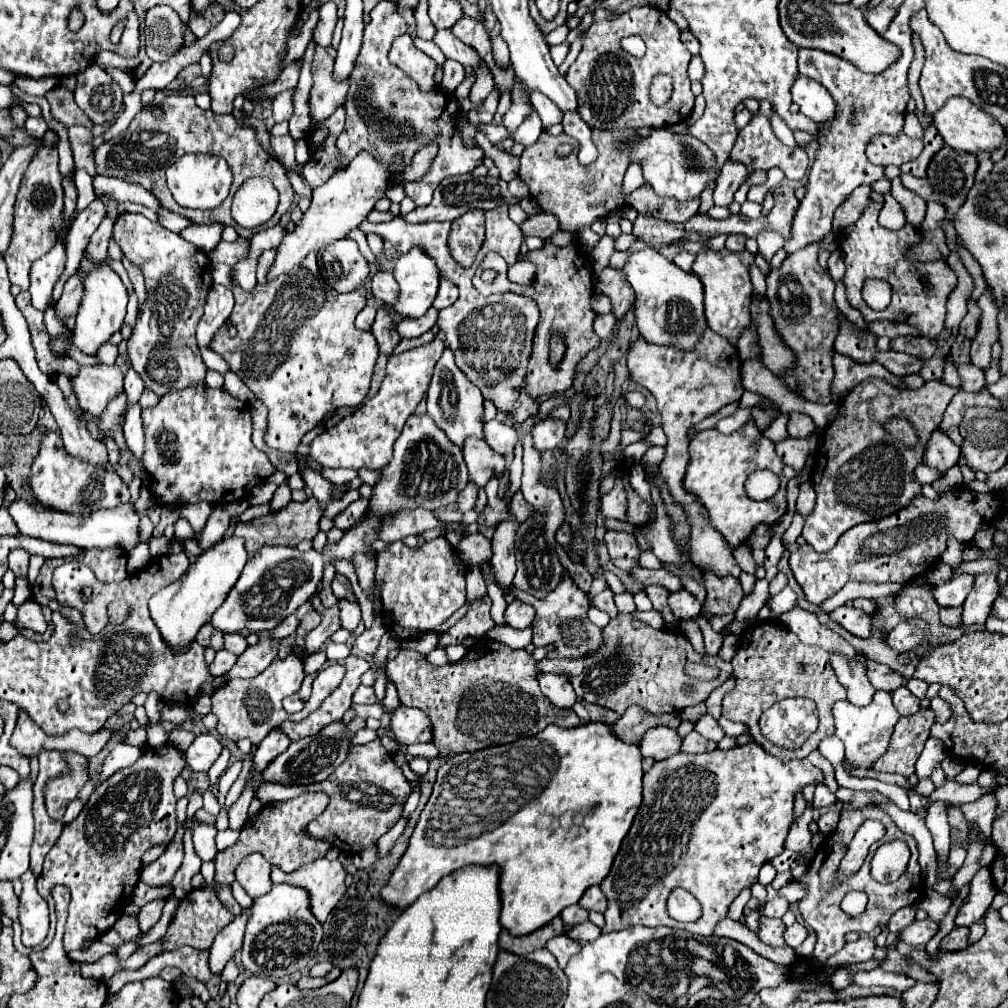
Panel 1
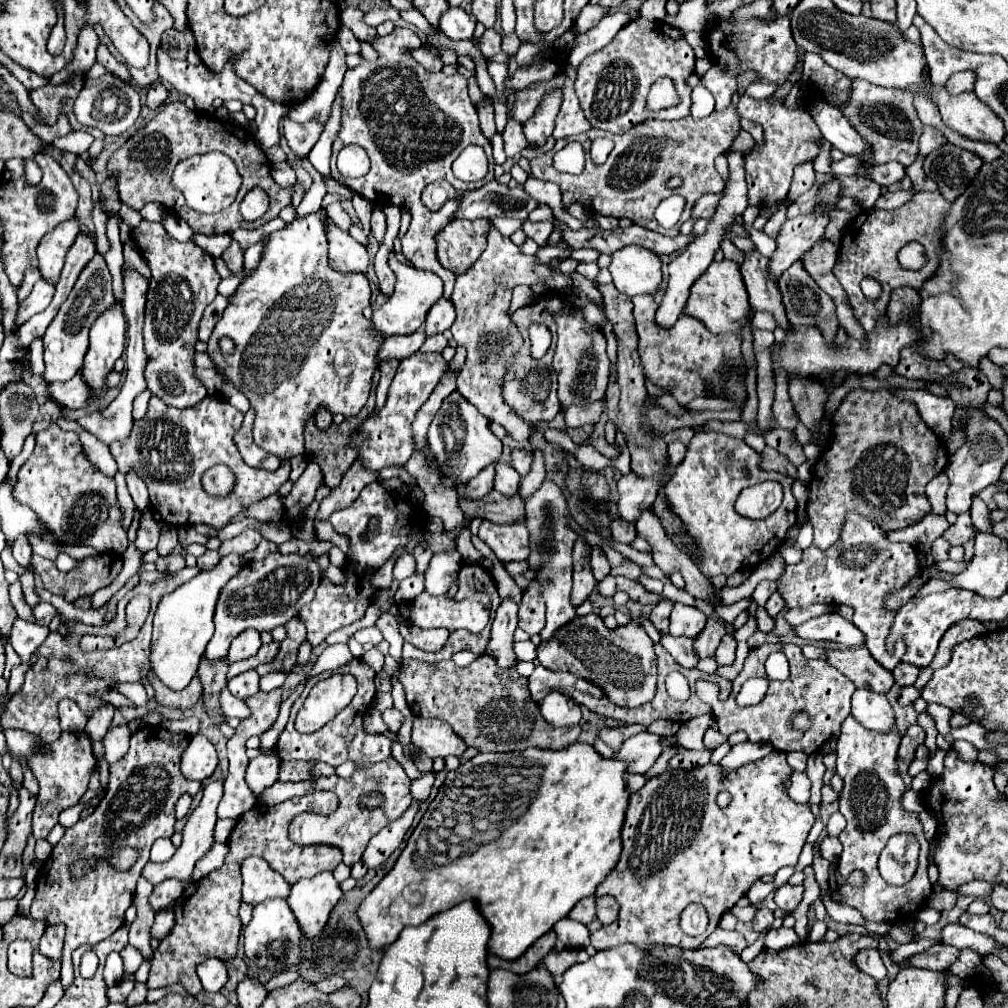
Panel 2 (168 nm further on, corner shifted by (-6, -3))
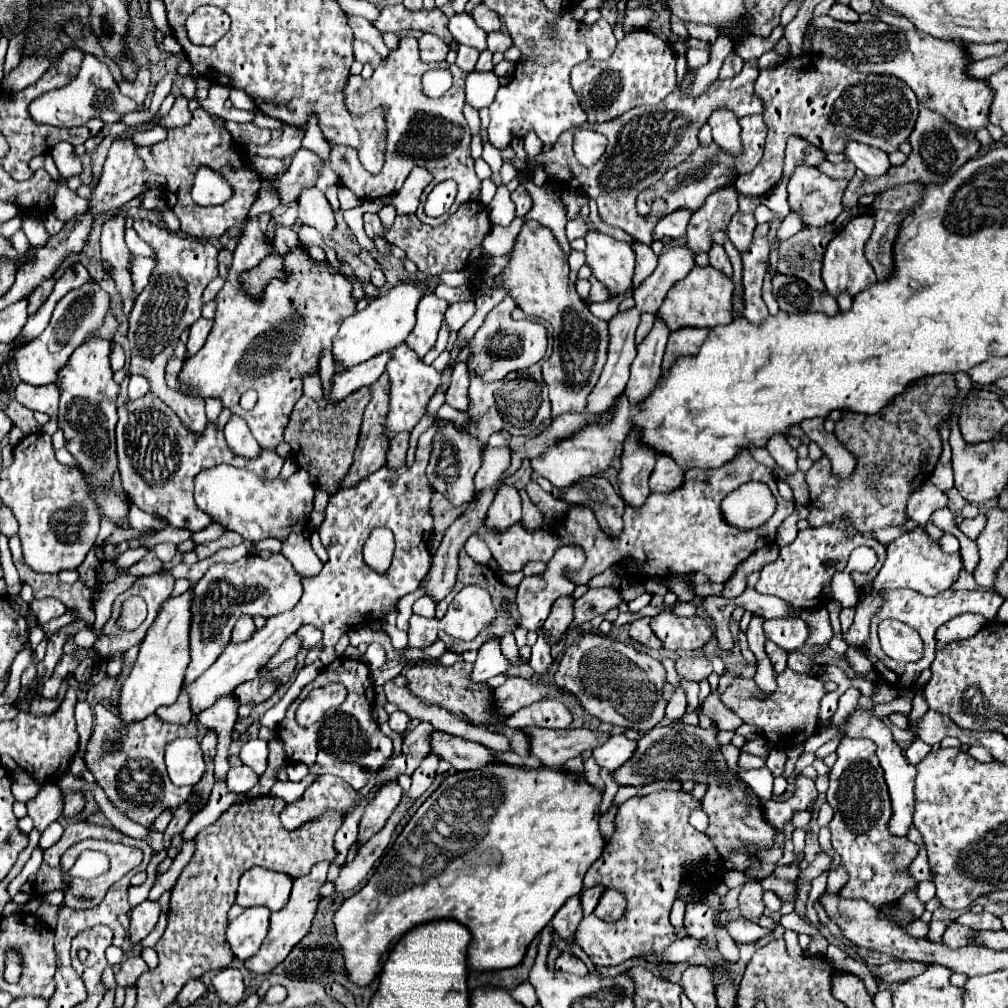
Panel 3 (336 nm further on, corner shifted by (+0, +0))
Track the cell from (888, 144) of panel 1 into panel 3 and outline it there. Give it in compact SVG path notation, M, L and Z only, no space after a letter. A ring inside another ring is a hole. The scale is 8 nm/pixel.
M803 54L797 58L787 58L775 68L761 70L757 82L755 82L755 92L763 98L765 102L765 122L769 128L767 134L767 144L765 144L765 154L761 162L753 168L751 174L745 174L737 178L735 188L737 192L745 196L765 196L775 182L783 174L783 156L785 156L785 144L787 138L797 134L805 138L807 142L815 144L823 152L843 152L847 140L855 140L867 146L881 148L883 152L893 152L897 150L899 144L907 142L909 134L913 132L917 112L919 112L919 102L917 96L905 82L899 78L893 78L891 74L861 74L857 70L849 70L847 66L841 66L841 62L833 62L833 58L821 58L817 54Z

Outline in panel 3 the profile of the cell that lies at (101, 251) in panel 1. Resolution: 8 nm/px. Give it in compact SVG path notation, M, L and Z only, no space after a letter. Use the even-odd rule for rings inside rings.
M89 282L77 290L67 292L57 302L47 330L27 346L21 346L17 354L13 354L13 362L17 366L21 382L27 382L31 386L55 384L59 370L69 362L73 350L81 346L81 342L85 342L85 338L103 324L107 308L109 308L109 294L97 282Z

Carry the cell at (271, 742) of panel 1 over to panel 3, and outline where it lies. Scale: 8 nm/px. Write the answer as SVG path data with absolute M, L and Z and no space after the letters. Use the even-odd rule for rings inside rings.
M237 766L227 772L227 786L235 794L245 794L257 784L257 774L249 766Z

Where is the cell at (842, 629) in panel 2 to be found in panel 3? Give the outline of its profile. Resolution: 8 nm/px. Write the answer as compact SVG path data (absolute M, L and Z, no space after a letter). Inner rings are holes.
M773 618L763 622L765 638L775 642L779 648L793 652L807 640L809 628L801 618Z

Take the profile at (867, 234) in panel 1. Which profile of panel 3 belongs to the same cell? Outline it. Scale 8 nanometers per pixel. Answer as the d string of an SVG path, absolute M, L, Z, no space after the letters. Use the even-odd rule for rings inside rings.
M859 214L857 218L849 220L849 224L841 232L837 232L835 238L829 242L829 246L825 248L821 278L825 280L825 288L829 294L839 296L843 290L849 288L849 294L855 296L857 292L869 288L875 282L873 268L869 266L869 262L863 256L863 246L867 242L867 238L871 236L871 228L873 228L873 216L871 214Z

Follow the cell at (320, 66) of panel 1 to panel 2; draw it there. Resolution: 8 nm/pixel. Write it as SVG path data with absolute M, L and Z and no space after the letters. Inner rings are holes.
M289 119L283 121L283 137L299 157L309 155L321 131L323 131L323 125L319 125L317 121L307 121L307 123L293 123Z

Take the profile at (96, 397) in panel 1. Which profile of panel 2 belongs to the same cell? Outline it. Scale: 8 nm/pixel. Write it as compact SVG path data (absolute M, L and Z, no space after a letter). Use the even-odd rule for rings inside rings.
M81 371L65 383L51 383L47 387L51 399L67 409L87 409L87 403L91 399L91 389L87 389Z

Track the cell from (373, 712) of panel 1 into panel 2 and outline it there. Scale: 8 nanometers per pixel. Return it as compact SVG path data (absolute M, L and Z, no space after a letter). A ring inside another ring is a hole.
M385 709L385 711L381 713L381 717L383 717L383 721L387 723L389 731L393 731L393 733L399 731L399 727L401 727L401 723L403 723L403 715L401 715L397 709Z

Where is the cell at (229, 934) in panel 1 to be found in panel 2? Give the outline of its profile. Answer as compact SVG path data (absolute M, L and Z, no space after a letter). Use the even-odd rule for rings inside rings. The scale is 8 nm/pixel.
M213 957L197 965L197 975L203 983L203 989L209 993L215 993L215 991L221 991L223 985L227 983L227 965L225 961L219 961L217 957Z

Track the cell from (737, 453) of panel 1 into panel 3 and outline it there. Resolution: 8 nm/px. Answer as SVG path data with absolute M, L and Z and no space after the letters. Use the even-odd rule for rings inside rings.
M743 450L733 462L717 470L687 470L683 486L675 492L651 494L639 508L625 506L625 526L617 538L605 536L593 516L593 510L585 506L571 506L565 518L561 522L555 522L553 532L543 528L529 532L519 522L503 534L487 532L485 526L479 530L479 534L489 544L499 570L507 574L523 570L523 566L531 560L549 562L549 558L553 558L553 554L561 546L577 544L585 552L587 560L581 570L565 572L565 576L577 586L587 584L593 576L605 572L609 566L615 566L621 560L637 562L637 570L633 572L637 580L663 580L669 574L675 576L703 572L711 582L727 582L743 560L747 560L755 550L771 546L775 542L777 526L793 512L793 506L793 502L787 502L779 496L773 472L767 470L763 464L755 462L753 456L747 450ZM751 480L769 486L777 500L777 510L771 516L771 520L765 522L765 526L755 528L755 532L741 532L723 520L719 504L729 492L737 490L741 484Z

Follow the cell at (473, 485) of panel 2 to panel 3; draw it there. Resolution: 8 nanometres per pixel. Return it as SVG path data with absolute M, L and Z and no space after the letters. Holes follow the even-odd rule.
M485 446L481 468L475 474L475 490L485 490L499 480L499 476L509 468L509 452L509 448Z

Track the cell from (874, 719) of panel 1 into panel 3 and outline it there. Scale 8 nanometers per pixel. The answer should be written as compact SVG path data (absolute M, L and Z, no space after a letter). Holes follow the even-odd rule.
M843 738L837 748L837 762L831 768L827 802L833 806L835 816L829 822L831 844L841 856L841 864L849 872L849 882L841 890L843 898L863 898L881 908L887 902L899 900L907 890L913 890L917 882L899 870L905 870L917 856L917 846L907 838L895 838L887 832L891 818L891 802L883 768L875 754L875 742L867 738ZM899 846L899 852L895 850ZM891 852L897 852L891 854ZM863 874L871 874L869 880Z

